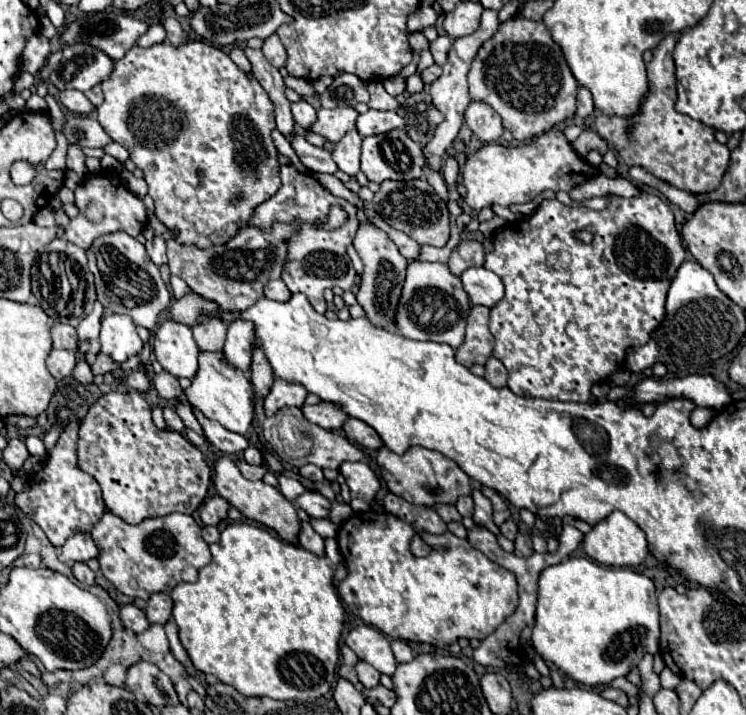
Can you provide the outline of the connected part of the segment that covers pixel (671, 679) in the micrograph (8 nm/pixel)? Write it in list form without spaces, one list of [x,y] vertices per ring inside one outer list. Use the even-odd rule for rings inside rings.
[[[664,668],[660,672],[660,682],[662,682],[662,688],[676,688],[680,684],[680,676],[676,676],[670,668]]]

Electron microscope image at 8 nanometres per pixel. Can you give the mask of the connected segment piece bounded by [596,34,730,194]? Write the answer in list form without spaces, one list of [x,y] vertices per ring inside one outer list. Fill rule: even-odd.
[[[668,34],[656,48],[654,58],[646,64],[650,92],[640,110],[630,116],[598,116],[596,132],[612,144],[614,152],[626,166],[642,166],[656,178],[676,186],[690,194],[706,194],[720,186],[720,180],[728,168],[730,152],[726,144],[714,138],[714,130],[690,116],[682,116],[674,110],[676,104],[676,76],[674,76],[674,52],[676,34]]]

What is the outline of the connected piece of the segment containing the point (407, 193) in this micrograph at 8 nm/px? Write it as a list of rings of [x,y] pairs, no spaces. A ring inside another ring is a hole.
[[[416,178],[408,182],[386,180],[380,184],[380,190],[374,194],[370,204],[374,212],[392,228],[408,234],[420,246],[444,246],[450,238],[450,222],[448,222],[448,208],[442,198],[434,192],[434,188],[426,182],[426,178]]]

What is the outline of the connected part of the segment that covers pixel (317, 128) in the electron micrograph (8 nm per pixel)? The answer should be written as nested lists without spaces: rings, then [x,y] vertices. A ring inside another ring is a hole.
[[[320,108],[316,116],[318,118],[312,124],[312,128],[308,128],[308,132],[320,134],[330,142],[338,142],[340,138],[344,138],[346,132],[350,132],[356,126],[358,112],[354,108]]]

